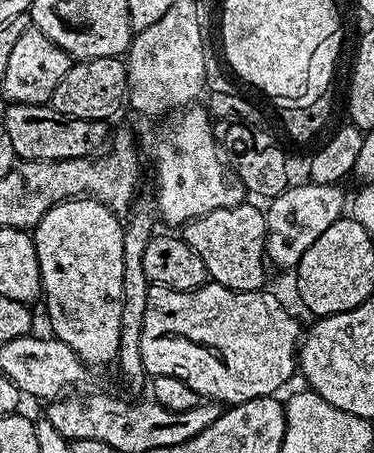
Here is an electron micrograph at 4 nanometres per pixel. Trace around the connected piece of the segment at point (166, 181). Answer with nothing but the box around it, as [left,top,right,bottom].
[154,104,248,228]

